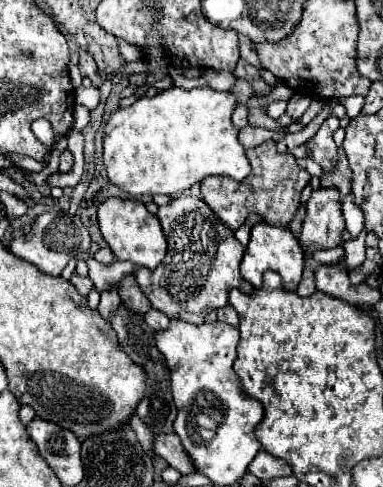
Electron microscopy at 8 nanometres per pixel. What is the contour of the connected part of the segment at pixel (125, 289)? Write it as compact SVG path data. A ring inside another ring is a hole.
M129 274L129 276L121 282L119 296L121 296L125 308L127 308L127 310L133 310L135 314L141 314L141 316L143 316L143 314L147 314L147 312L151 310L149 300L141 294L141 290L139 290L139 286L137 286L133 274Z

